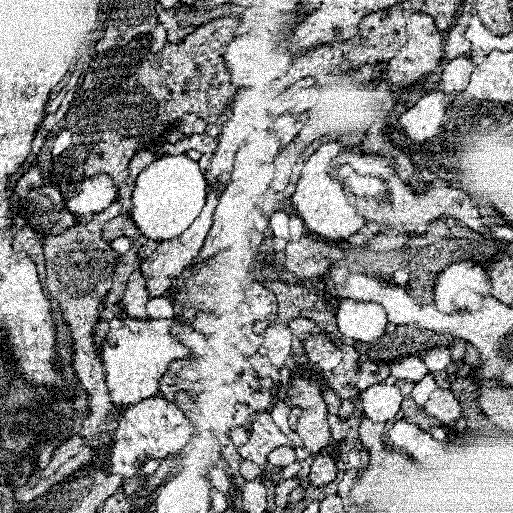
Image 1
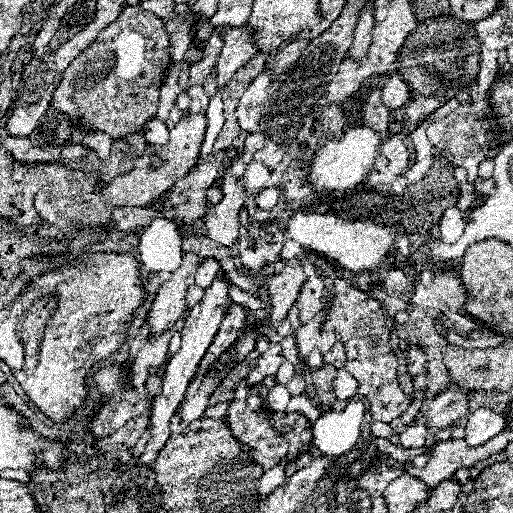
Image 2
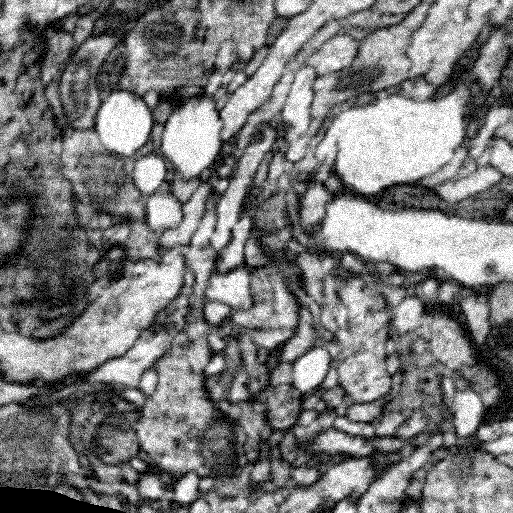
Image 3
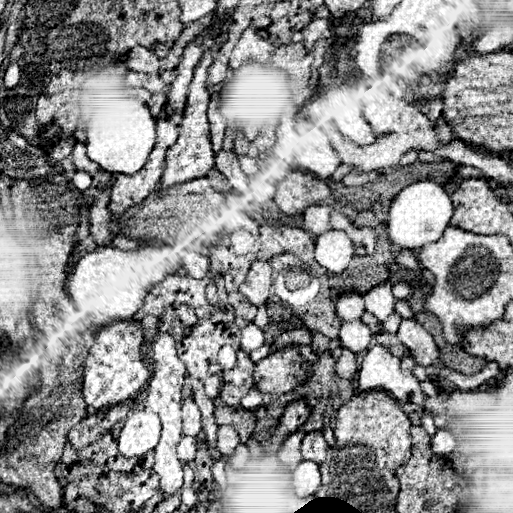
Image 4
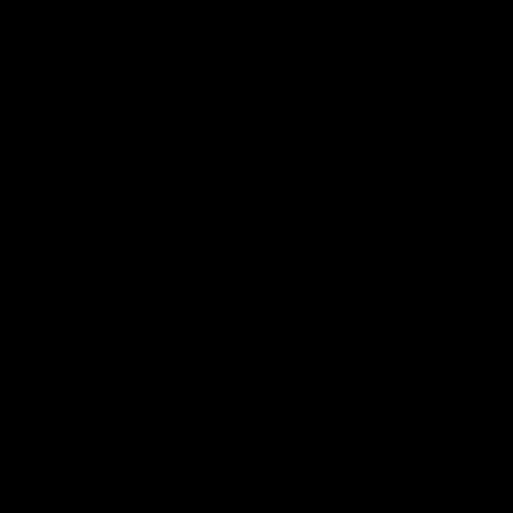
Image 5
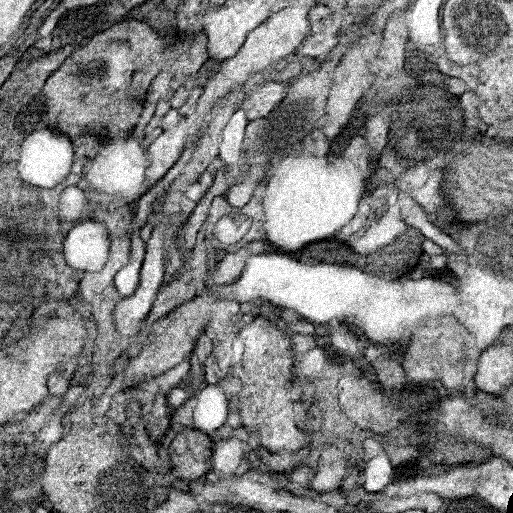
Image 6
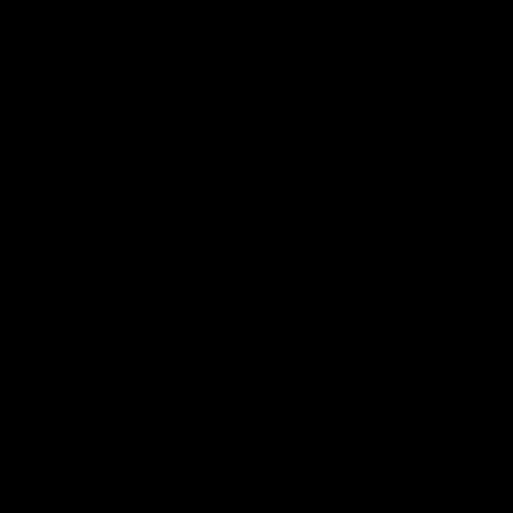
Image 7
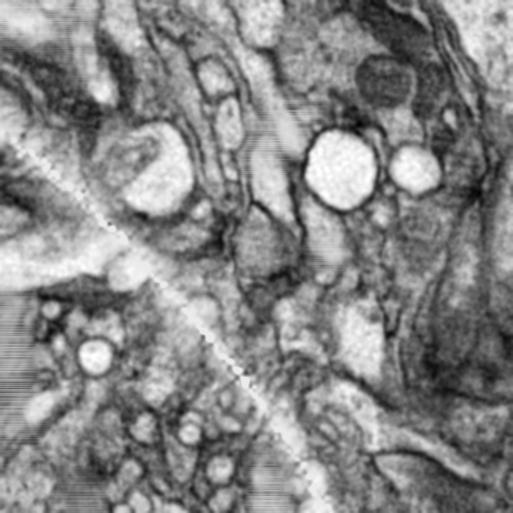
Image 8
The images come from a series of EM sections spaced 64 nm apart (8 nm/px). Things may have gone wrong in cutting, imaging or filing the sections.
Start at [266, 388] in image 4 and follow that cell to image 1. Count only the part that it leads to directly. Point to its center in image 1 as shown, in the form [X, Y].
[311, 427]

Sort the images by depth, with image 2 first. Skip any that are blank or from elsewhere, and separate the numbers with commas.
2, 6, 3, 8, 1, 4

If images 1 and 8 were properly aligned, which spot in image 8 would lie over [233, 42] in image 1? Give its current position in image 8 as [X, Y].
[284, 4]

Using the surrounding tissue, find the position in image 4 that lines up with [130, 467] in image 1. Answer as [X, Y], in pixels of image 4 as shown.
[95, 398]

